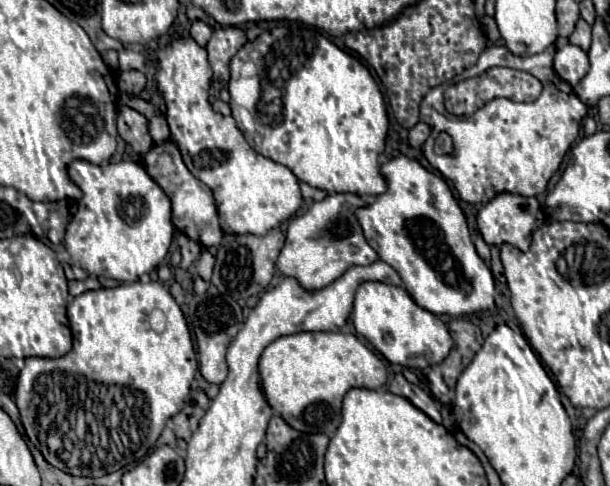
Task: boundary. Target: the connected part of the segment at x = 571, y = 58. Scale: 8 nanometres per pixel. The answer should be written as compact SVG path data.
M566 44L556 52L556 74L570 86L576 86L586 76L588 68L588 56L578 46Z

